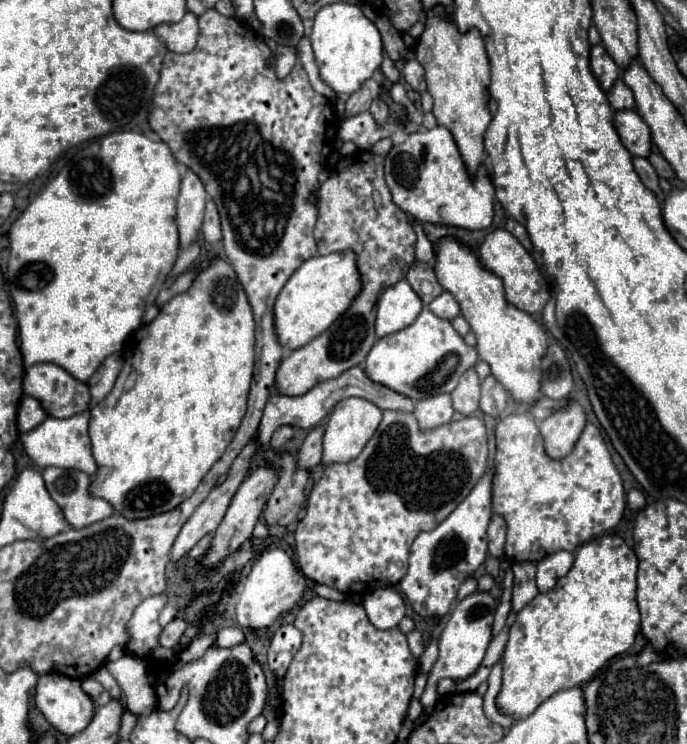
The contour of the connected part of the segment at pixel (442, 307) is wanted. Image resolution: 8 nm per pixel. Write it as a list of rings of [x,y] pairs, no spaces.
[[[442,291],[442,293],[428,305],[428,309],[430,309],[434,315],[438,315],[438,317],[442,317],[442,319],[448,319],[448,321],[452,321],[456,315],[460,315],[460,307],[458,307],[456,299],[454,299],[448,291]]]

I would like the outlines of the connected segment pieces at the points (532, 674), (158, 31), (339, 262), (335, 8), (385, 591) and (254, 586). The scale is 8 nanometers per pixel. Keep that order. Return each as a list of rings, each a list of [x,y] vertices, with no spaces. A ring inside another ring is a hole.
[[[604,535],[584,543],[576,551],[572,569],[558,579],[556,587],[548,593],[536,595],[510,627],[510,637],[502,657],[502,691],[498,695],[498,709],[516,717],[528,717],[540,703],[562,689],[578,687],[594,677],[612,657],[626,653],[636,639],[640,629],[640,611],[636,603],[636,573],[638,557],[626,545],[620,535]]]
[[[186,13],[180,23],[158,25],[152,33],[174,53],[190,53],[196,47],[198,39],[198,17],[194,13]]]
[[[340,251],[330,255],[314,255],[304,261],[280,291],[274,305],[274,321],[278,341],[288,349],[298,349],[310,339],[326,331],[340,315],[348,311],[352,301],[362,291],[362,277],[354,251]]]
[[[332,3],[318,11],[310,33],[320,79],[338,95],[352,95],[368,81],[382,63],[382,39],[376,25],[364,17],[360,7],[350,3]]]
[[[380,587],[366,593],[362,605],[370,623],[378,629],[392,629],[406,615],[404,599],[394,587]]]
[[[270,549],[264,551],[254,563],[252,571],[246,577],[246,583],[240,591],[238,603],[236,603],[236,619],[240,627],[246,629],[264,629],[272,625],[280,613],[290,611],[300,599],[306,589],[306,583],[312,585],[312,581],[306,581],[298,571],[294,561],[284,549]]]

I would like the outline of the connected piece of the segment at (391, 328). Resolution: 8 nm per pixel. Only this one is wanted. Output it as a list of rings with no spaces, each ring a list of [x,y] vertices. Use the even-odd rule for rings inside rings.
[[[406,279],[388,287],[380,295],[376,307],[376,339],[382,339],[390,333],[408,327],[410,323],[414,323],[420,311],[422,311],[422,301],[412,291]]]

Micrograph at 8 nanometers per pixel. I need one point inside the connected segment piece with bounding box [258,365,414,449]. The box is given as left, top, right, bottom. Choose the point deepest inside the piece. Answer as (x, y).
(305, 411)

